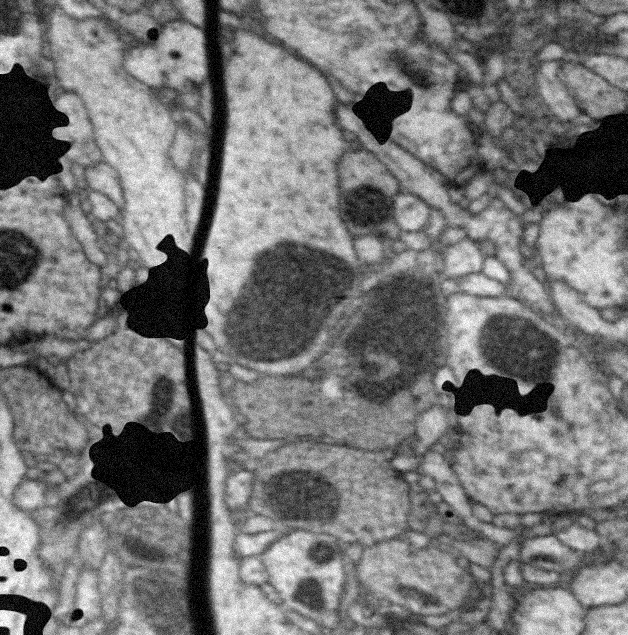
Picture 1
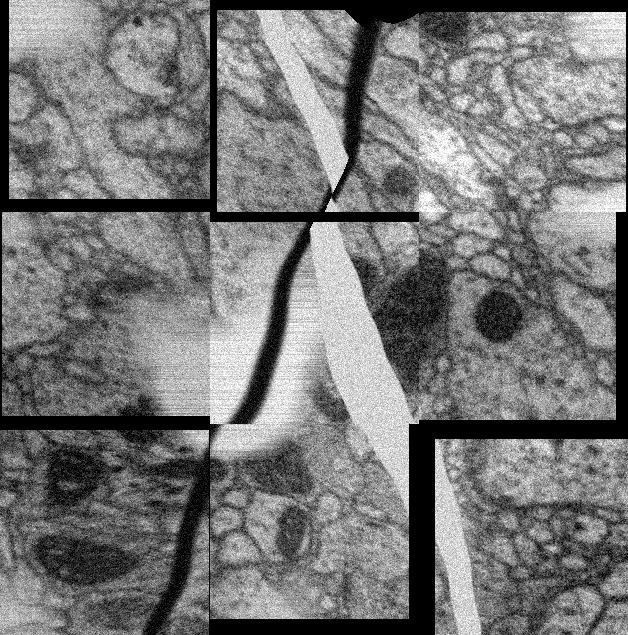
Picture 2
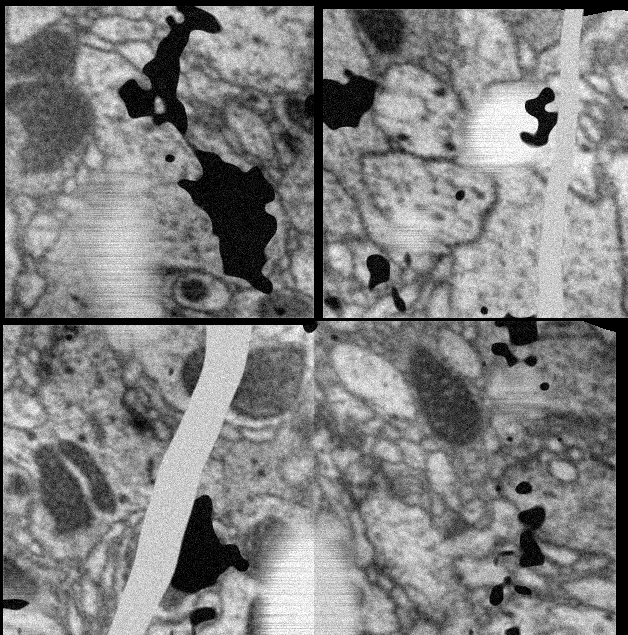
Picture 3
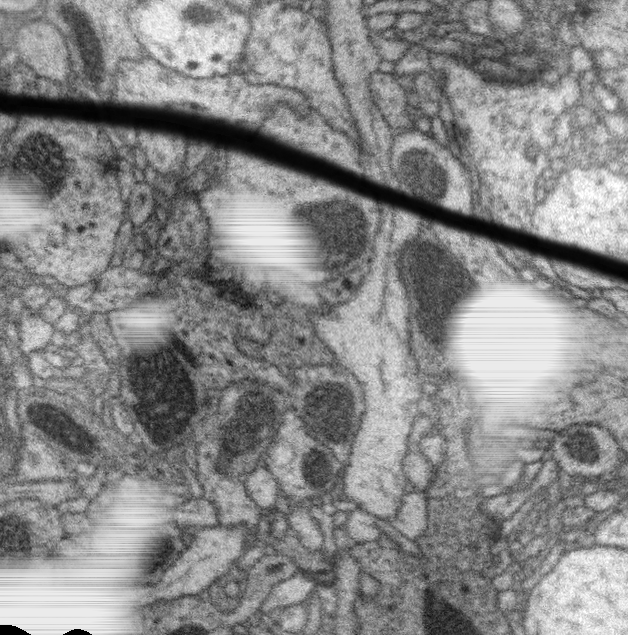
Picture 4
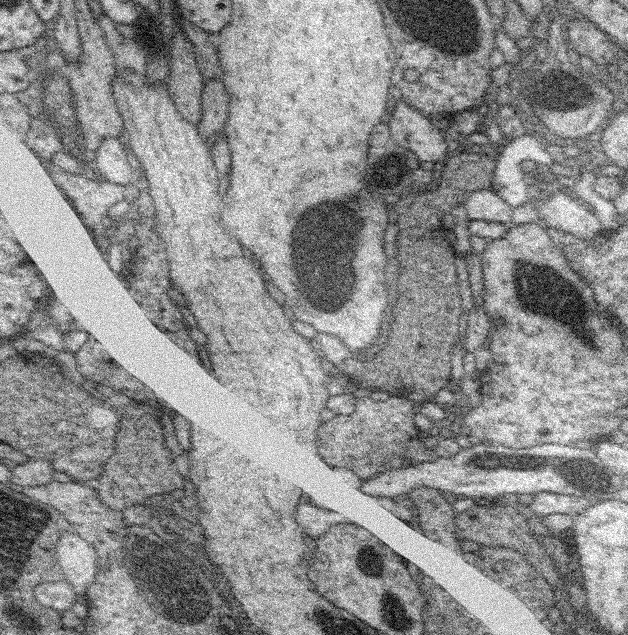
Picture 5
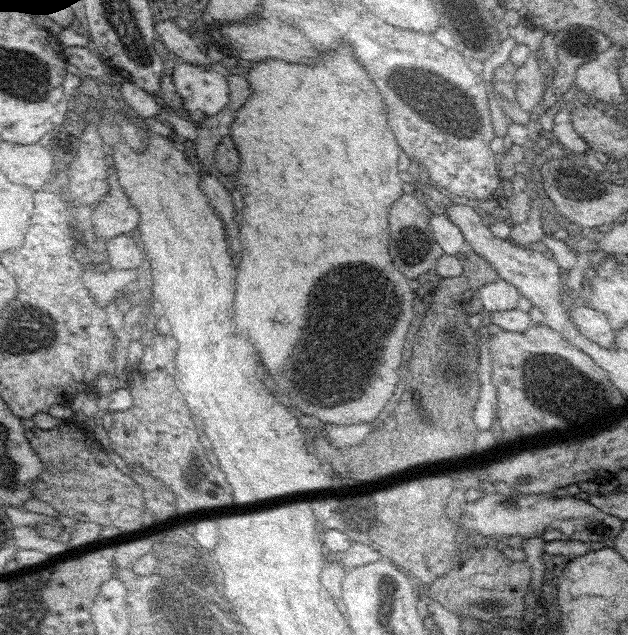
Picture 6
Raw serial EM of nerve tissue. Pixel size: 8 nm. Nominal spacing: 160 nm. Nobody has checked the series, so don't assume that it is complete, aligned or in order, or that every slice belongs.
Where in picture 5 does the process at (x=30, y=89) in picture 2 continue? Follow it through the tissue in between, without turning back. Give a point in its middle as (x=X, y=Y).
(x=4, y=73)

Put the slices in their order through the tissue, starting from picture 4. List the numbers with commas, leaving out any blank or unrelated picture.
4, 3, 2, 1, 6, 5

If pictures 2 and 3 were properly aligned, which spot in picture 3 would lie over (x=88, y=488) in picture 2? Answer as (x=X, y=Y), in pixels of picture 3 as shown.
(x=32, y=517)

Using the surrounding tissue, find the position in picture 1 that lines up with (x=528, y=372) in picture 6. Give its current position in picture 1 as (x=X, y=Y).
(x=495, y=337)

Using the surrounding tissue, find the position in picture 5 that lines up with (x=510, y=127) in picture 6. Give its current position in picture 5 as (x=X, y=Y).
(x=498, y=35)

